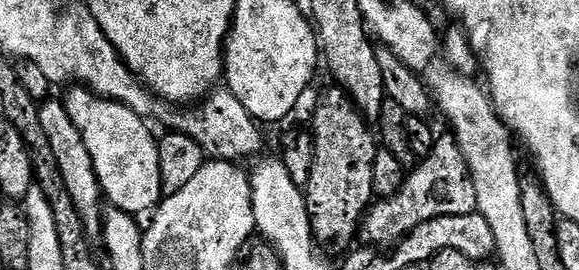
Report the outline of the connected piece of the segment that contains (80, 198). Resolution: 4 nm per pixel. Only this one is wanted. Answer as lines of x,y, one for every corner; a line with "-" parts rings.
63,100
48,101
39,106
42,131
48,140
48,146
56,166
62,171
62,183
66,183
66,191
70,199
74,199
74,207
82,219
84,229
89,238
96,239
101,236
102,226
102,194
100,181
96,178
94,163
90,159
90,151
86,151
86,143
82,143
80,132
74,127

